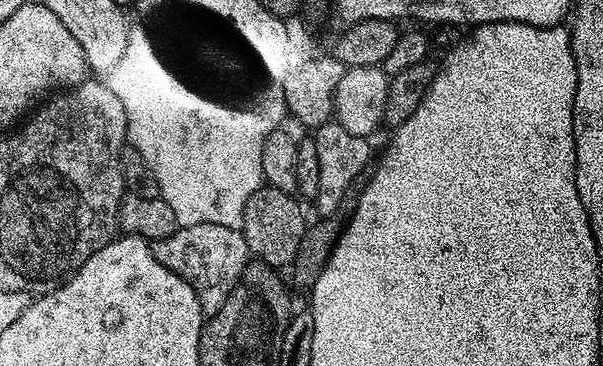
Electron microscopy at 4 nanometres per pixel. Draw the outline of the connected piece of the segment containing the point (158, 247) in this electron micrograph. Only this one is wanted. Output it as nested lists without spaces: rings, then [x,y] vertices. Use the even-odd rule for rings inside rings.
[[[190,225],[177,227],[170,237],[157,239],[151,244],[152,256],[166,269],[170,269],[182,281],[194,289],[205,316],[211,317],[226,305],[230,293],[242,282],[250,266],[250,252],[243,230],[226,225]]]

